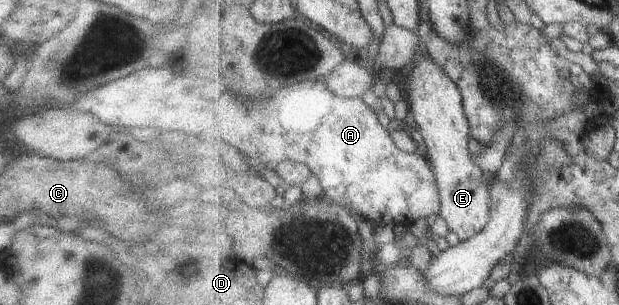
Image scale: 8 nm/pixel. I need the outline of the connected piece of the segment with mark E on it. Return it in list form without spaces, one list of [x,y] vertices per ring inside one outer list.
[[[422,55],[413,64],[412,72],[408,74],[408,86],[404,88],[405,100],[414,118],[414,126],[418,126],[420,134],[427,146],[427,159],[437,176],[438,186],[441,188],[441,212],[440,216],[445,219],[448,230],[457,234],[460,241],[480,234],[489,224],[490,219],[490,183],[484,182],[483,170],[480,170],[477,162],[474,162],[473,154],[470,153],[470,125],[469,118],[465,113],[465,102],[460,88],[446,70],[434,62],[434,58]]]

